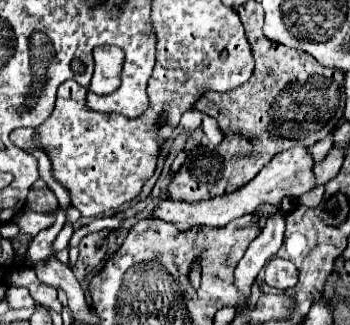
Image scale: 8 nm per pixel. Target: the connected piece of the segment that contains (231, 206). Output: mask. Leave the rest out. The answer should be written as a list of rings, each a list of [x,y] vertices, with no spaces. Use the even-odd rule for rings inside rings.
[[[290,148],[284,150],[280,154],[276,154],[260,172],[254,180],[250,180],[246,186],[242,186],[240,190],[226,194],[226,196],[216,196],[216,198],[208,198],[196,204],[188,204],[188,202],[170,202],[164,200],[160,202],[152,216],[166,220],[166,222],[174,222],[180,230],[186,230],[190,226],[226,226],[228,222],[244,216],[244,214],[254,214],[256,208],[264,202],[272,204],[272,206],[280,206],[284,196],[302,196],[308,190],[314,188],[314,174],[312,174],[312,158],[306,152],[306,148]]]

